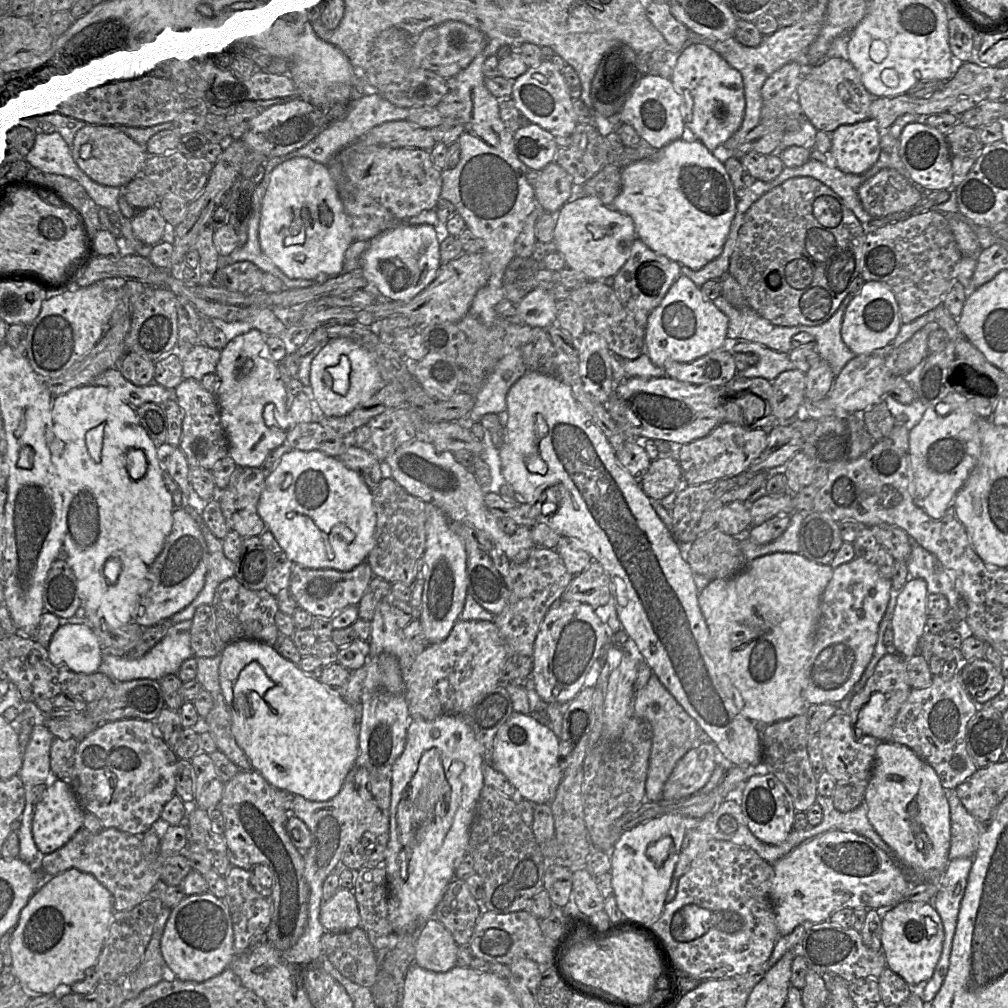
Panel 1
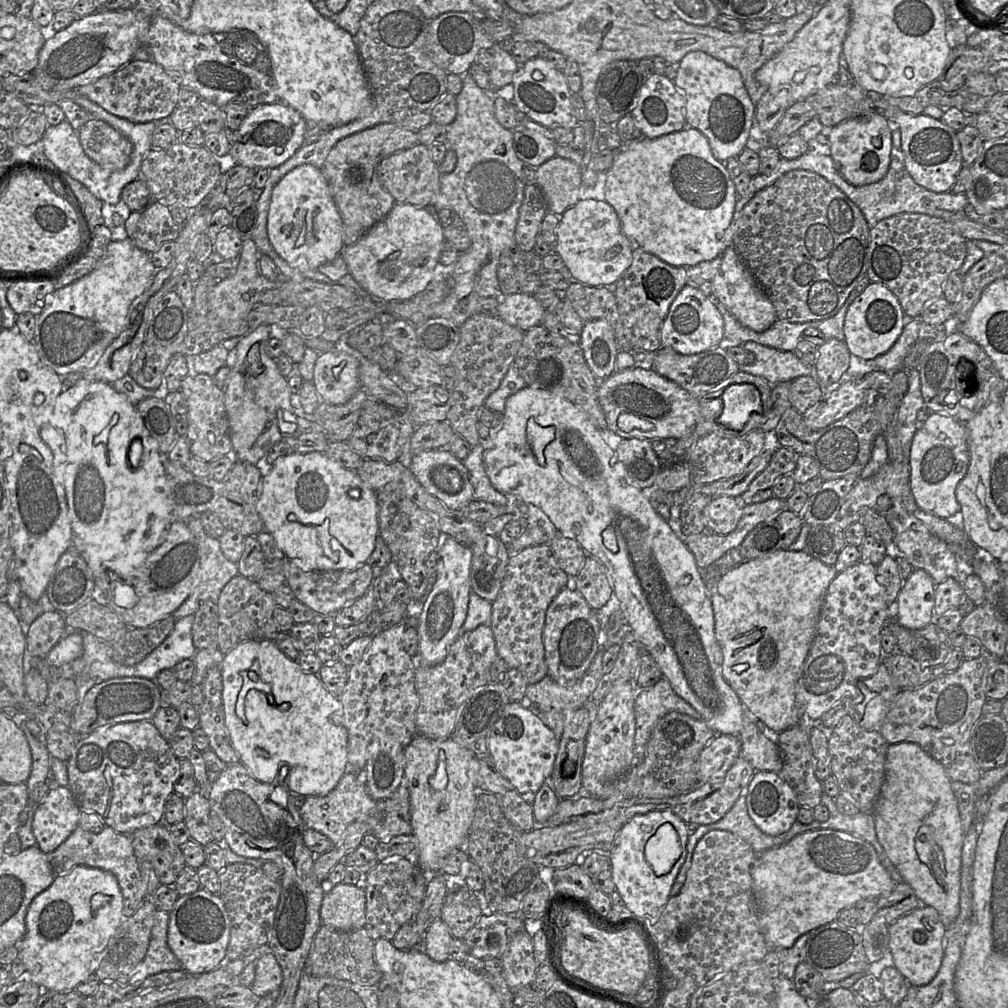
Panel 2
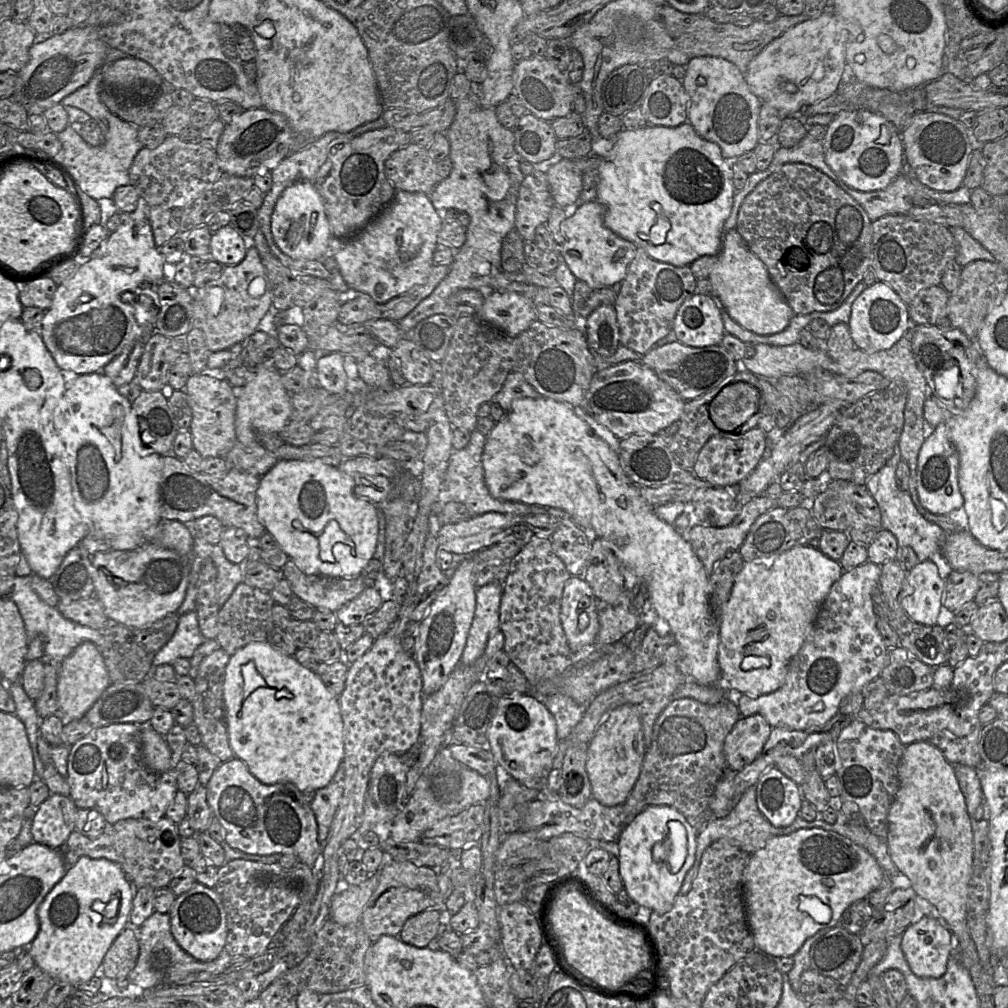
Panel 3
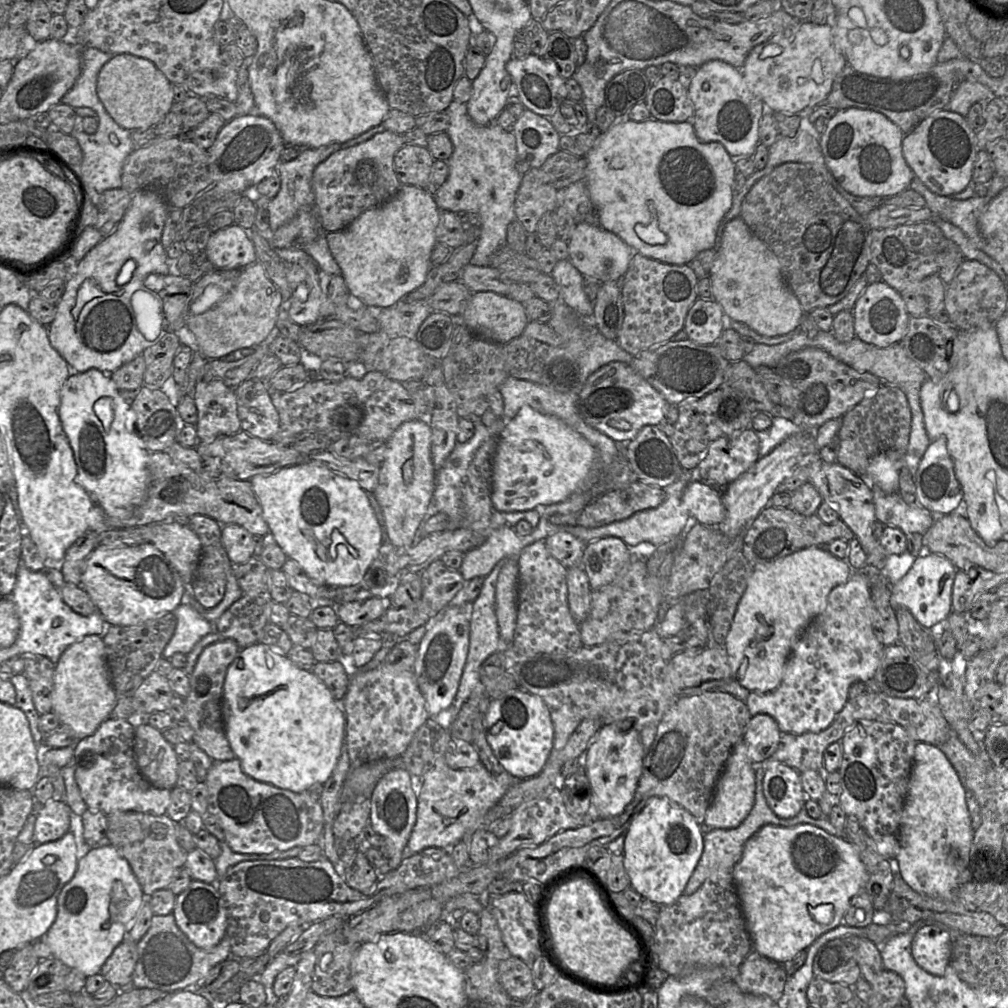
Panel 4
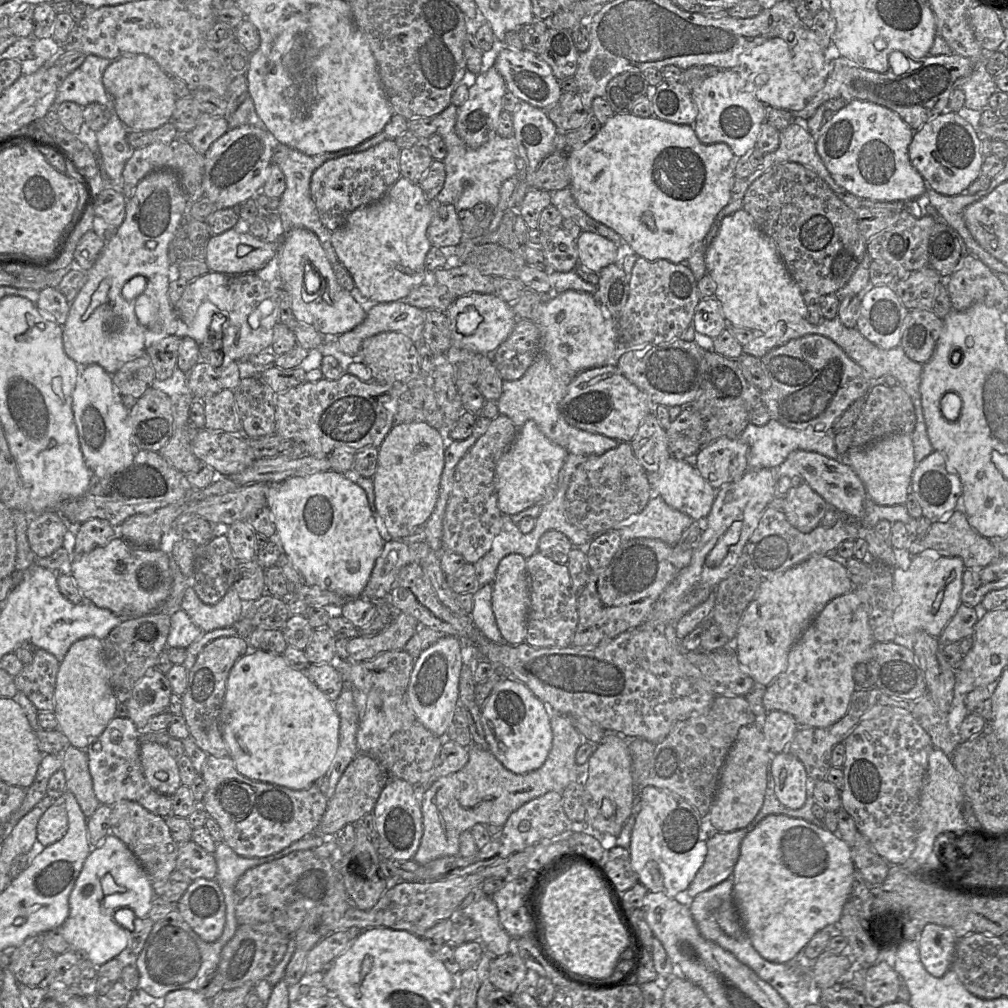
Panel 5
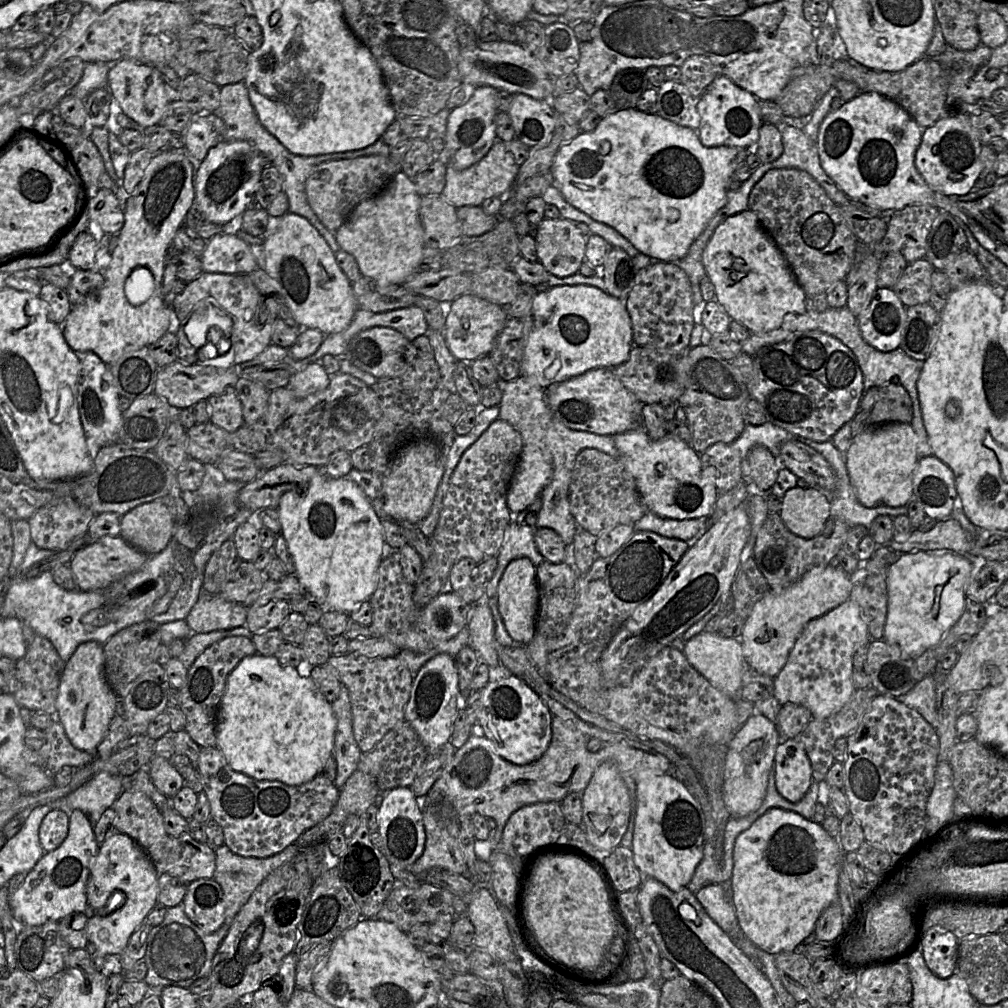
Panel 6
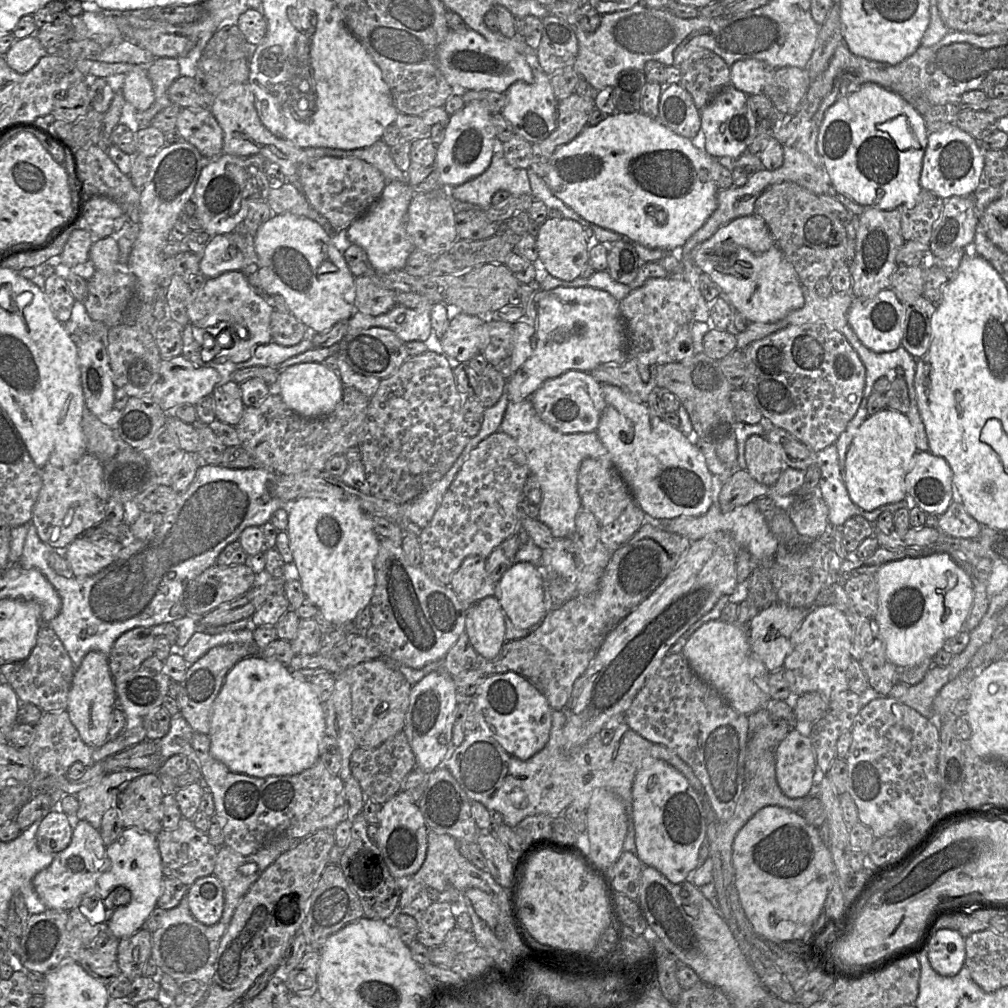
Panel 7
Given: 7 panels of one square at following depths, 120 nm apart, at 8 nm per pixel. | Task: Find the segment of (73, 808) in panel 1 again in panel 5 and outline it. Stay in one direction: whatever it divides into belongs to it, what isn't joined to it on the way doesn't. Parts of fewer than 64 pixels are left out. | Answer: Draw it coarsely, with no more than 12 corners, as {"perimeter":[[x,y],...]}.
{"perimeter":[[56,799],[37,824],[38,847],[68,830],[65,806]]}

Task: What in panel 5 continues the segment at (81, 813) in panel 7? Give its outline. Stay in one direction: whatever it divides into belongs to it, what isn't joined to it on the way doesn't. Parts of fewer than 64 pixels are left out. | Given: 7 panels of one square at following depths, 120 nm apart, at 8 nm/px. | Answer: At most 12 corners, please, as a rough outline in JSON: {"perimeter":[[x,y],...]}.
{"perimeter":[[69,745],[61,769],[85,817],[101,803],[94,793],[86,750]]}

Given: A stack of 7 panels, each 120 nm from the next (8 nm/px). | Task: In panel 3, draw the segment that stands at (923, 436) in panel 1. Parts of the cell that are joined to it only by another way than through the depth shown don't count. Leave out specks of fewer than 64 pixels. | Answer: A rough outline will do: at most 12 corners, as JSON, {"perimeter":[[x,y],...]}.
{"perimeter":[[943,423],[921,446],[921,505],[947,515],[964,505],[958,454]]}

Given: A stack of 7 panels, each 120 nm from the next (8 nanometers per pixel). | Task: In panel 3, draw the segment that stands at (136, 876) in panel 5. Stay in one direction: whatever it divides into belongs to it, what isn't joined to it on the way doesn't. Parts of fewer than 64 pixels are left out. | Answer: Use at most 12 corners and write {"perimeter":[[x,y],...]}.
{"perimeter":[[82,856],[38,907],[35,966],[75,989],[130,925],[120,864]]}

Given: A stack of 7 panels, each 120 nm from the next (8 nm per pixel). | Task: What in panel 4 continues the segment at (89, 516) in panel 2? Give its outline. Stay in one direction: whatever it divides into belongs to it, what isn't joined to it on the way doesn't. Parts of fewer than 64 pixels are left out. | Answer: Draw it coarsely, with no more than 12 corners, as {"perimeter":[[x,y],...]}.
{"perimeter":[[109,374],[67,378],[77,483],[106,515],[146,497],[151,453]]}

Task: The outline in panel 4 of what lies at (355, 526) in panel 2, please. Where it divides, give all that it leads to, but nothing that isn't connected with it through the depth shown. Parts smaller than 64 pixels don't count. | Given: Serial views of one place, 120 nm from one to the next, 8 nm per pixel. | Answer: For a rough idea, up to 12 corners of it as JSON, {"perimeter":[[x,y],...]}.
{"perimeter":[[321,463],[249,479],[277,544],[349,587],[382,545],[367,493]]}

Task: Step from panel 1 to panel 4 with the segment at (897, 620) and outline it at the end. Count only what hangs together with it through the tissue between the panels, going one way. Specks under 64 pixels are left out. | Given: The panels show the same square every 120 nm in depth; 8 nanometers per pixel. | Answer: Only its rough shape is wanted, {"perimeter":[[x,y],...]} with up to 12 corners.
{"perimeter":[[922,553],[891,587],[925,629],[952,612],[958,569]]}

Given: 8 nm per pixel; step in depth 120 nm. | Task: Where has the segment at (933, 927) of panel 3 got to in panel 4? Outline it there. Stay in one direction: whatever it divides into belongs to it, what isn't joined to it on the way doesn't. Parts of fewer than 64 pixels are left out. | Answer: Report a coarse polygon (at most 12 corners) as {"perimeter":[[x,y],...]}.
{"perimeter":[[942,924],[924,925],[912,955],[926,972],[943,976],[953,934]]}

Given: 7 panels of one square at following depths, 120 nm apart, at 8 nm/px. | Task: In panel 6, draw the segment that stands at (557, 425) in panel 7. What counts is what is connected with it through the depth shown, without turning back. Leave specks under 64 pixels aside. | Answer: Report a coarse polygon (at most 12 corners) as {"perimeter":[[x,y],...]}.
{"perimeter":[[609,368],[546,389],[571,430],[613,436],[642,407]]}

